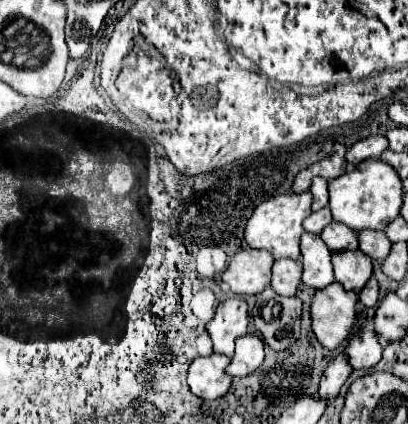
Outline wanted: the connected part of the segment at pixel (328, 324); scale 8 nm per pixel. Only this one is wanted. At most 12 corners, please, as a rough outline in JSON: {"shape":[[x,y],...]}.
{"shape":[[357,292],[313,296],[313,332],[337,350],[357,322]]}

